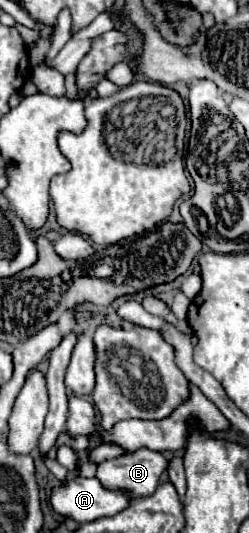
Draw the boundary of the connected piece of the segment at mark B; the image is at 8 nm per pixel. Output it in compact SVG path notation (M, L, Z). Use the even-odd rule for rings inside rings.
M137 449L99 463L95 477L105 489L125 491L129 497L147 497L157 489L165 469L167 459L161 453Z

